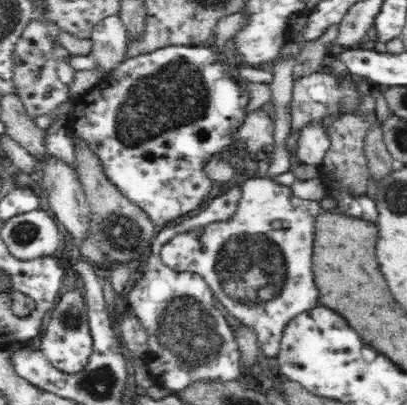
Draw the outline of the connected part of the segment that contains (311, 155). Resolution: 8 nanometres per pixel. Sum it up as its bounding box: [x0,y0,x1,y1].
[293,122,330,165]

